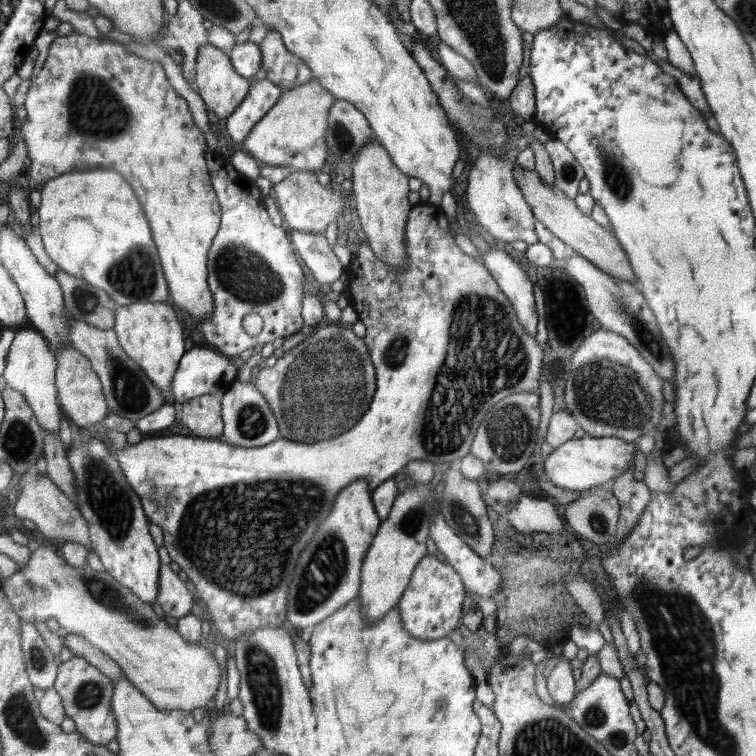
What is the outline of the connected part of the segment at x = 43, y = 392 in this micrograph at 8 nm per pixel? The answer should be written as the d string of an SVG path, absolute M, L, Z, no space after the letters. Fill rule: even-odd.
M34 329L16 330L5 362L6 369L3 376L6 379L6 387L17 390L24 395L41 429L59 436L60 422L62 422L64 414L61 412L55 384L55 371L58 362L56 362L45 337Z

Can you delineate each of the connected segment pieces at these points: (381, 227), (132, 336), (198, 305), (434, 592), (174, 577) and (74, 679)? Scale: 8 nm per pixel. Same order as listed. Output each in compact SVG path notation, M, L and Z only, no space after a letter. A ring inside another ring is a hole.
M377 140L362 146L352 162L352 186L356 212L374 257L389 269L390 275L400 277L409 268L405 248L405 231L411 205L408 202L409 176L392 162L390 155Z
M165 302L120 305L116 310L113 329L124 352L140 366L144 375L160 390L166 403L175 404L172 382L179 360L186 352L186 346L184 330L171 306Z
M75 31L51 43L44 66L27 89L27 118L20 132L32 162L27 168L28 178L40 187L42 182L66 172L106 168L122 174L140 198L144 212L148 212L172 302L192 316L198 326L210 318L214 298L208 287L208 254L220 226L221 208L204 156L209 150L206 136L192 120L186 100L168 82L164 66L135 55L118 42L89 38Z
M424 555L412 573L412 578L401 594L399 603L400 618L406 633L416 640L440 640L450 636L461 624L462 603L466 598L461 576L448 562L440 561L434 555Z
M169 565L160 566L160 580L158 580L158 596L156 600L163 608L165 614L173 617L186 616L192 610L194 602L197 601L186 587L186 583L178 577L178 574Z
M72 657L66 662L58 663L54 689L60 695L65 716L76 723L76 731L91 744L106 747L117 738L118 728L116 717L113 716L110 700L114 685L98 668L90 664L84 657Z

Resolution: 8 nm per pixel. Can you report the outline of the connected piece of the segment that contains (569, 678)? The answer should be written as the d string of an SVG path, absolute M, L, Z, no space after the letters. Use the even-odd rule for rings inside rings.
M562 653L558 658L558 663L550 674L548 674L548 677L545 678L545 687L550 696L552 696L552 700L559 707L566 708L577 693L577 682L574 680L572 673L576 663L566 659Z

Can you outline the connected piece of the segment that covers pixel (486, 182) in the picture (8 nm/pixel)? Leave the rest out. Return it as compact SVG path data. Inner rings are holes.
M508 152L508 156L502 160L489 154L480 154L469 172L467 201L479 224L492 237L498 238L500 243L513 243L519 240L528 245L537 244L539 240L534 230L534 223L537 220L530 204L524 200L524 194L520 192L514 176L512 176L516 159L516 154L512 154L512 152Z

